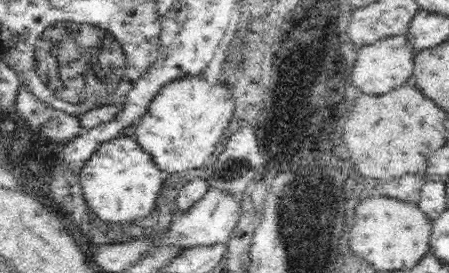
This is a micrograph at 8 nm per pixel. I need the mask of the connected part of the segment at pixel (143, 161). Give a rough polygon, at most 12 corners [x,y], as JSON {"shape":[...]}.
{"shape":[[138,139],[100,143],[79,176],[110,223],[144,218],[166,174]]}

